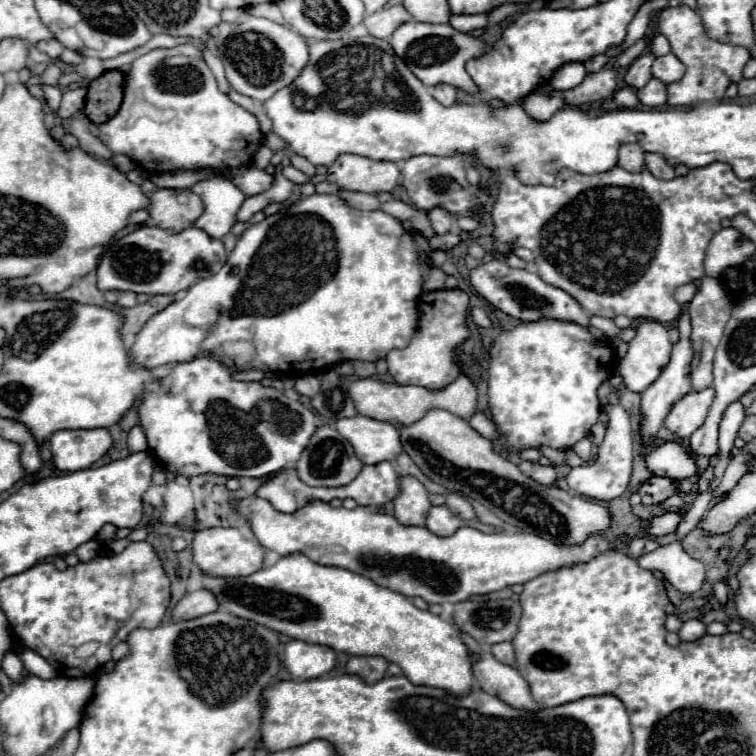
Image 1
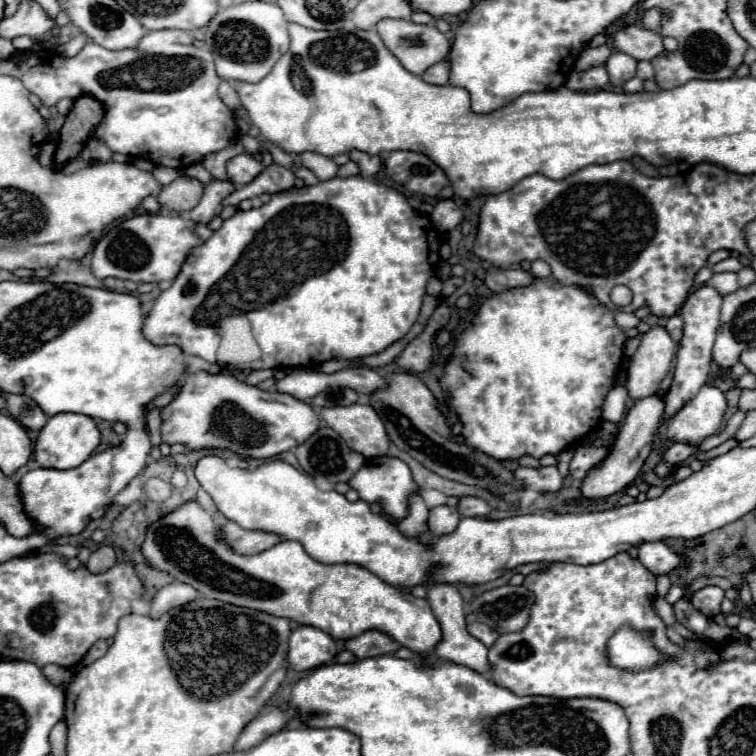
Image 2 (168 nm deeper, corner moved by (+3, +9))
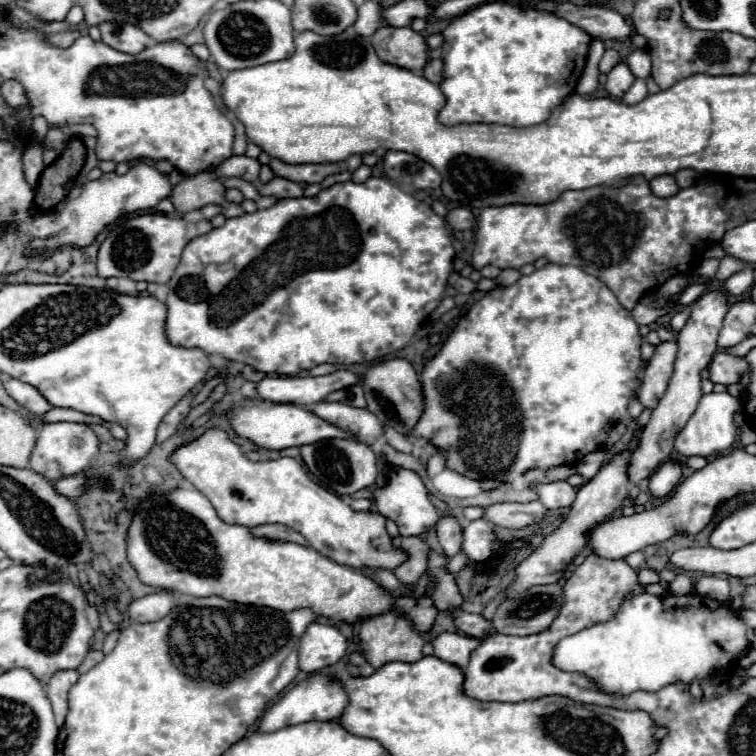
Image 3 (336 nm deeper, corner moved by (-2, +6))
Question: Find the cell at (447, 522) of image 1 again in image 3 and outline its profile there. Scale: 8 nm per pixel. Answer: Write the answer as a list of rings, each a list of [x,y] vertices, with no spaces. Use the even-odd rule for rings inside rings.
[[[441,516],[437,526],[437,540],[441,550],[451,558],[461,550],[461,536],[463,536],[463,526],[455,516]]]

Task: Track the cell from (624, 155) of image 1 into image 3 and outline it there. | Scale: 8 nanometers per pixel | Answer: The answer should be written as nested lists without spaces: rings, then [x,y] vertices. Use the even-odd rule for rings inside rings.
[[[657,176],[649,184],[651,184],[653,194],[661,196],[661,198],[667,198],[667,196],[671,196],[671,194],[675,194],[679,190],[679,186],[677,186],[673,176]]]

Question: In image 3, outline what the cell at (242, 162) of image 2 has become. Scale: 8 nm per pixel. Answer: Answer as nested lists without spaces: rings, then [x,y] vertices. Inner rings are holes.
[[[231,156],[231,158],[227,158],[223,164],[219,164],[215,168],[215,174],[219,178],[235,176],[235,178],[241,178],[241,180],[247,180],[247,182],[255,184],[259,180],[259,168],[261,168],[261,164],[255,158]]]

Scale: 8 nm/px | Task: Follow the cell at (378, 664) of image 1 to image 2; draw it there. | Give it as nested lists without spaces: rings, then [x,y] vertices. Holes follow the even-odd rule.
[[[364,631],[358,637],[348,639],[346,649],[350,649],[358,659],[368,659],[396,653],[400,649],[400,643],[382,631]]]

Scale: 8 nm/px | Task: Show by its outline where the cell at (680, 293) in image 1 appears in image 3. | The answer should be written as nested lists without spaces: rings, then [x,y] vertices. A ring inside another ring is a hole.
[[[725,256],[725,258],[721,260],[721,264],[719,264],[719,270],[717,270],[717,274],[715,274],[715,280],[725,282],[731,274],[743,270],[743,266],[745,266],[745,264],[743,264],[741,260],[735,260],[735,258],[731,258],[731,256]]]

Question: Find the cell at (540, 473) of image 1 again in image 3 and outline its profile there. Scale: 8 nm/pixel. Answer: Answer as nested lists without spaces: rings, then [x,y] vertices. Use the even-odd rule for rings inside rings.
[[[565,480],[547,482],[547,484],[533,484],[531,488],[539,494],[541,504],[549,510],[571,506],[575,500],[575,494],[577,494],[577,488],[569,486]]]

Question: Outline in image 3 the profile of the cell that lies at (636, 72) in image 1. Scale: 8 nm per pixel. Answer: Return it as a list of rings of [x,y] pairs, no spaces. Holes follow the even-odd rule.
[[[619,62],[609,74],[607,74],[607,84],[605,90],[613,98],[623,98],[623,94],[629,90],[629,86],[635,82],[635,76],[631,74],[629,66],[625,62]]]

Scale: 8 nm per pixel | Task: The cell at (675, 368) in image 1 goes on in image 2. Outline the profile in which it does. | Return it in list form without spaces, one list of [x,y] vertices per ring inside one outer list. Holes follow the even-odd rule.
[[[660,395],[646,397],[646,399],[640,399],[634,403],[634,407],[624,417],[624,421],[622,421],[622,425],[614,437],[614,443],[608,449],[608,455],[594,469],[590,469],[590,473],[582,479],[582,483],[580,483],[582,497],[604,499],[604,497],[614,495],[614,493],[626,489],[628,485],[632,485],[632,481],[640,473],[640,469],[642,469],[650,449],[652,449],[654,433],[662,421],[662,413],[664,413],[664,401]]]

